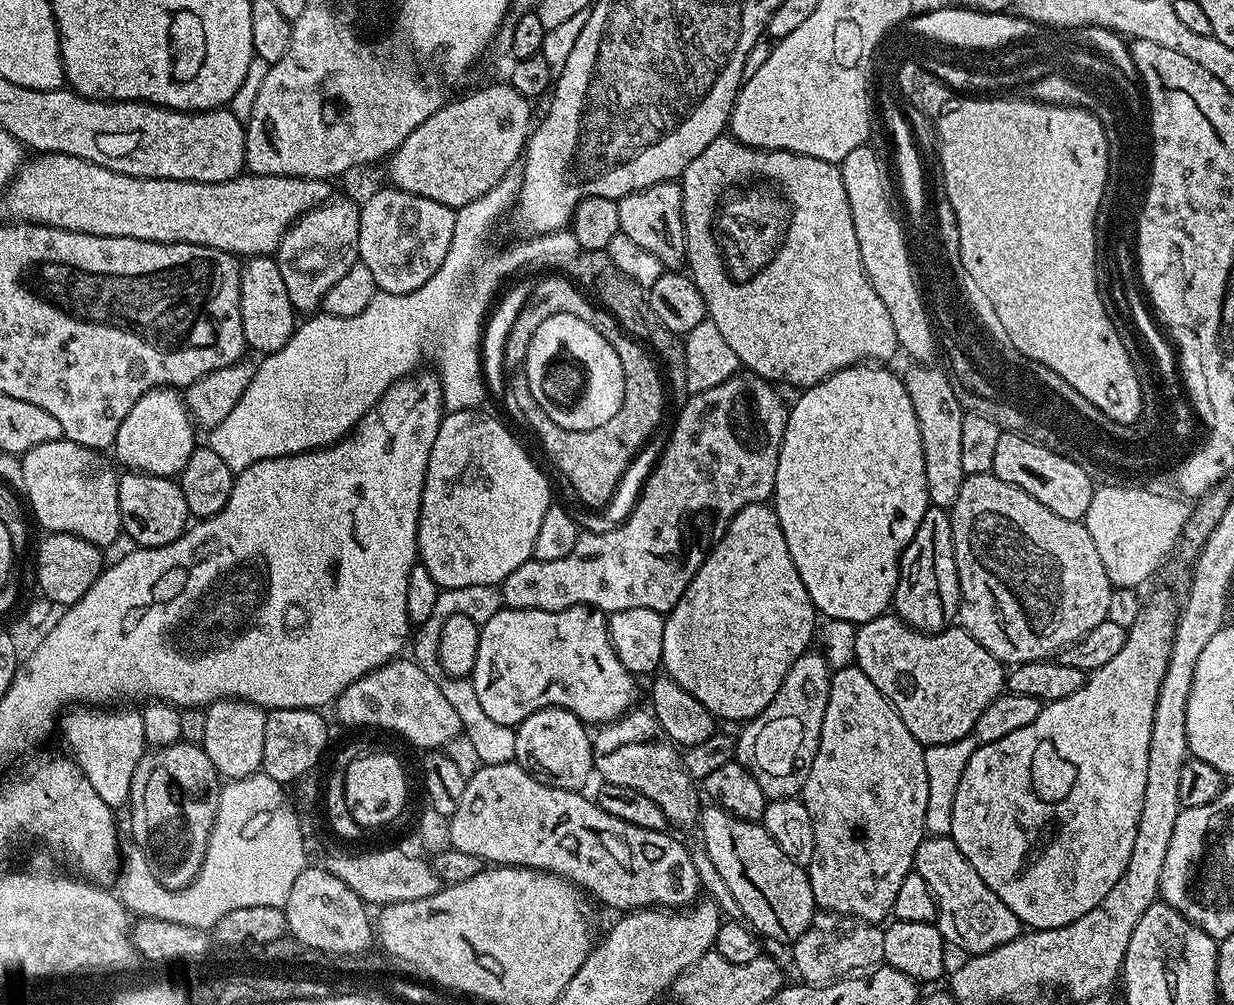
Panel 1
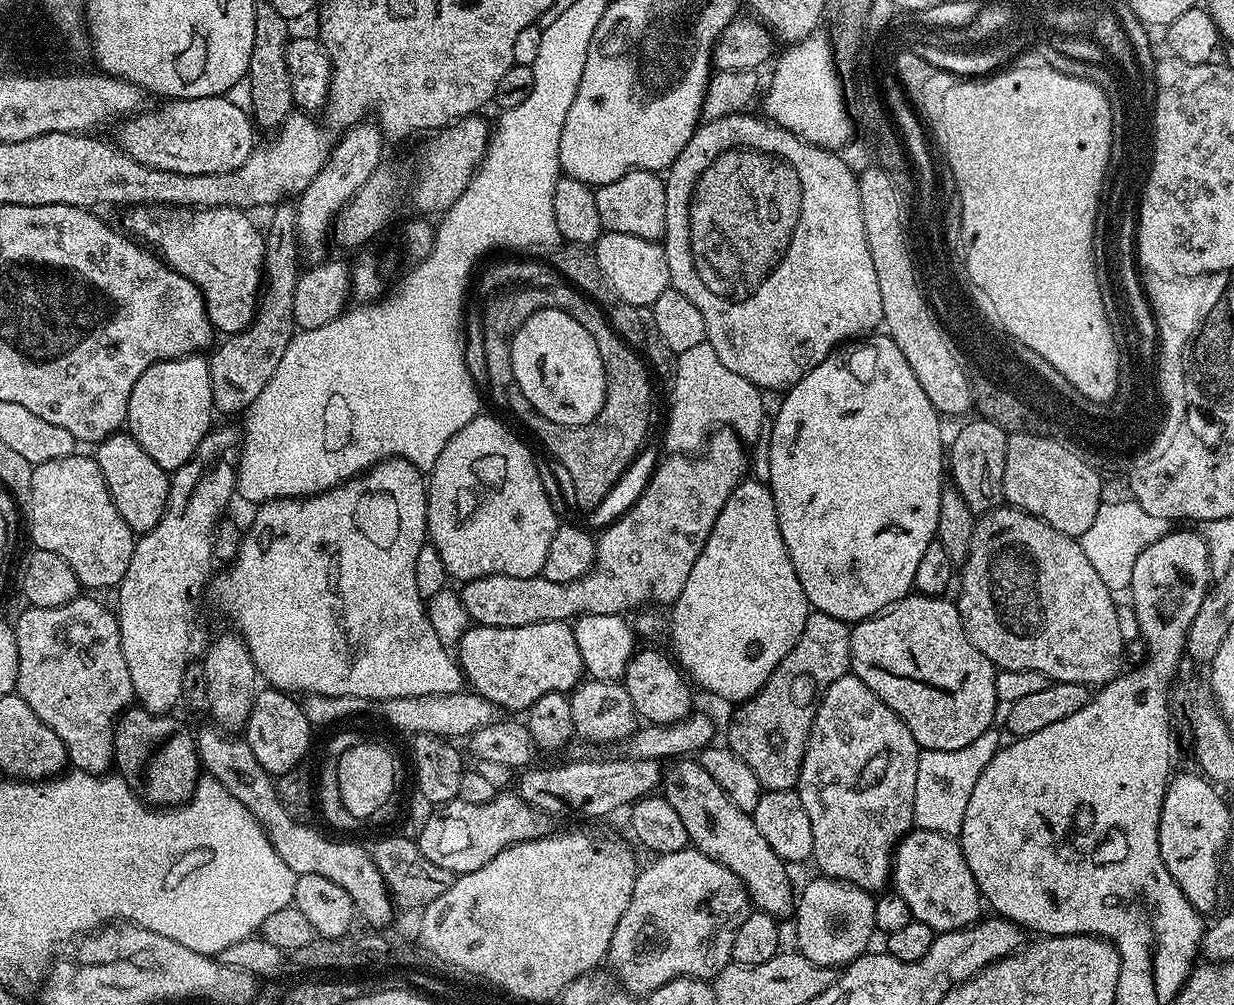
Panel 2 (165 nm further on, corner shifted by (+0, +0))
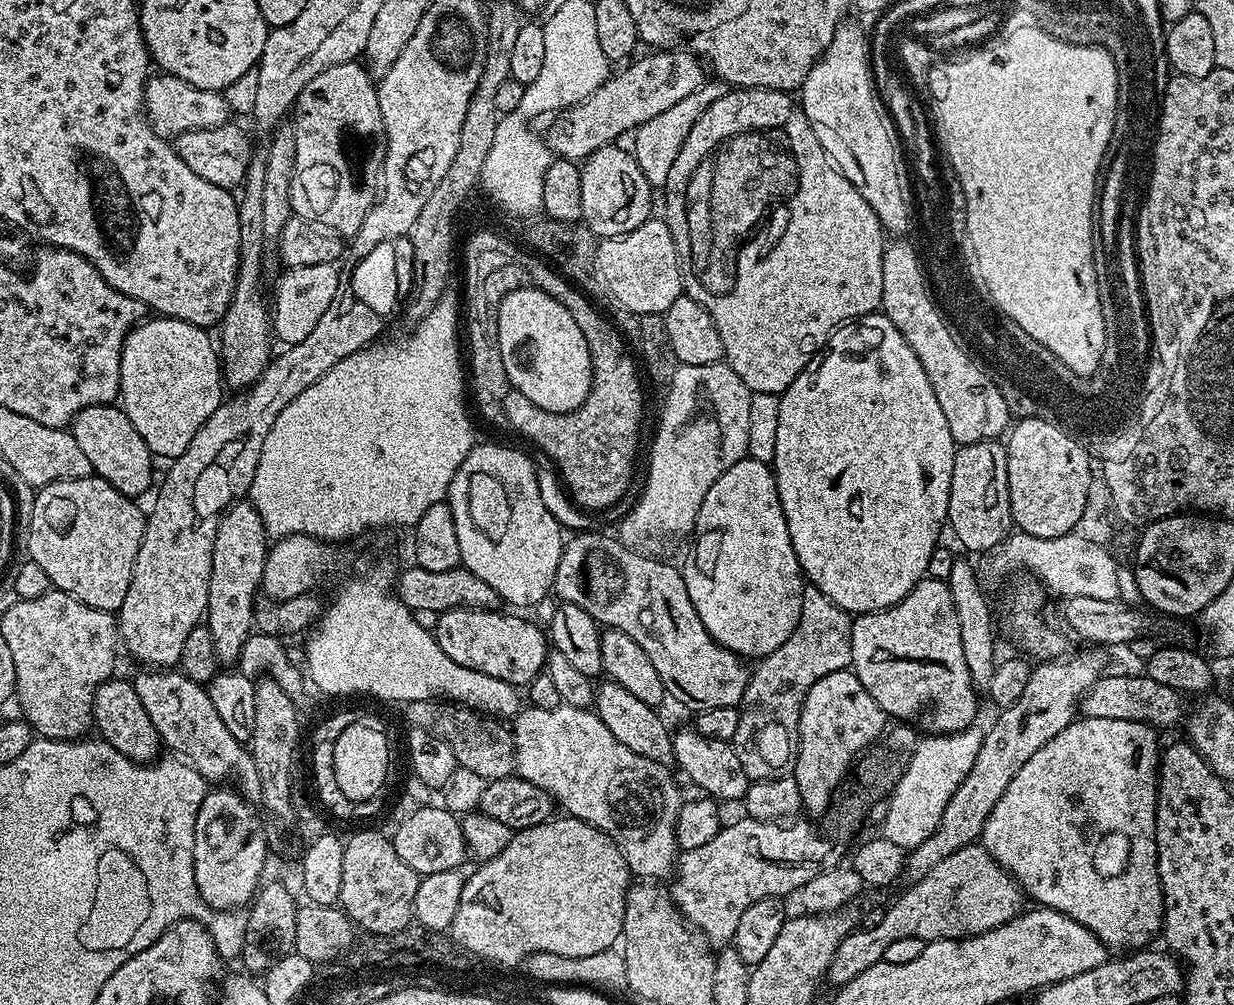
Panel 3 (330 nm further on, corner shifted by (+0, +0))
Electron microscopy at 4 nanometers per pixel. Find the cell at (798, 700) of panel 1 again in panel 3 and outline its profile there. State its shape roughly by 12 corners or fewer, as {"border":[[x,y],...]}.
{"border":[[805,587],[751,669],[730,742],[749,781],[793,763],[800,707],[851,665],[853,617]]}

